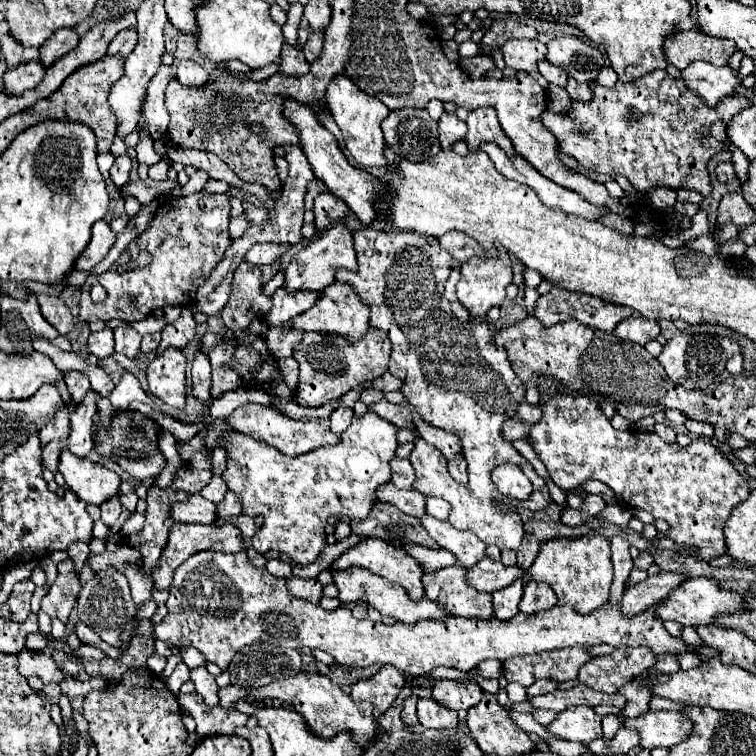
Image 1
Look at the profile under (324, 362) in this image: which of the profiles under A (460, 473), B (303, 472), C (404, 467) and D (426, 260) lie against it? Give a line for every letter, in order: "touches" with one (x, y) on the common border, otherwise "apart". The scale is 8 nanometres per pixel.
A: apart
B: apart
C: apart
D: touches (390, 343)

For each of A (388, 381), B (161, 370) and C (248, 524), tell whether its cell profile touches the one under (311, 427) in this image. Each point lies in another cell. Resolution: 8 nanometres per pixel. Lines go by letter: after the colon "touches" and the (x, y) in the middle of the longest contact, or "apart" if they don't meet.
A: apart
B: apart
C: apart

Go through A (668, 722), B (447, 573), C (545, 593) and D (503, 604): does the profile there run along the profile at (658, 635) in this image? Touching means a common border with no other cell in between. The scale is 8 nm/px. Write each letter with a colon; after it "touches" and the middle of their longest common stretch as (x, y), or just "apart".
A: apart
B: touches (471, 617)
C: touches (537, 612)
D: touches (504, 619)

